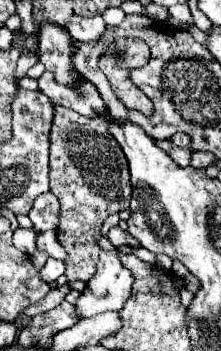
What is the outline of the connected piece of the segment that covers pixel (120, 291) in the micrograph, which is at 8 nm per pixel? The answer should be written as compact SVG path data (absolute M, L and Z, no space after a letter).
M101 250L97 272L75 304L79 318L121 310L131 294L133 282L133 274L119 260L119 250Z

